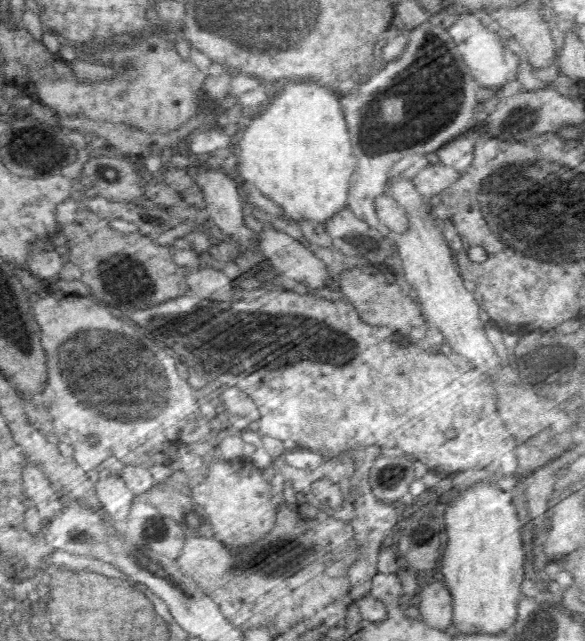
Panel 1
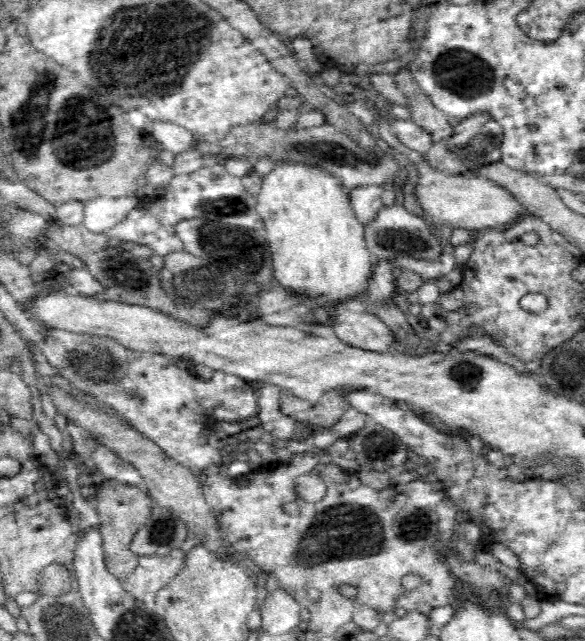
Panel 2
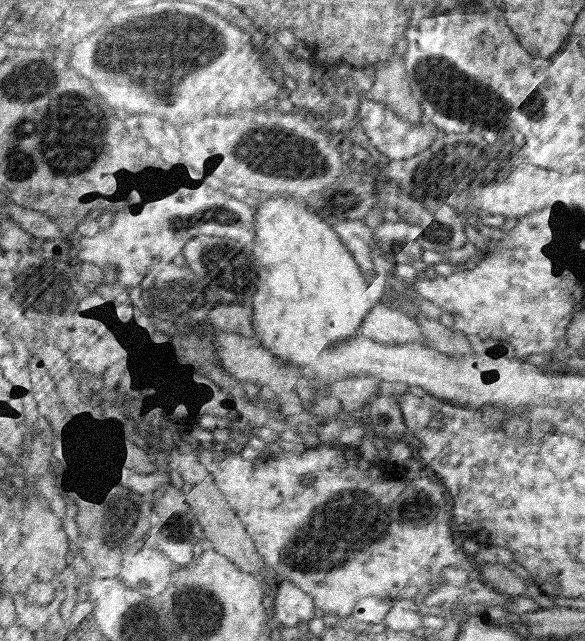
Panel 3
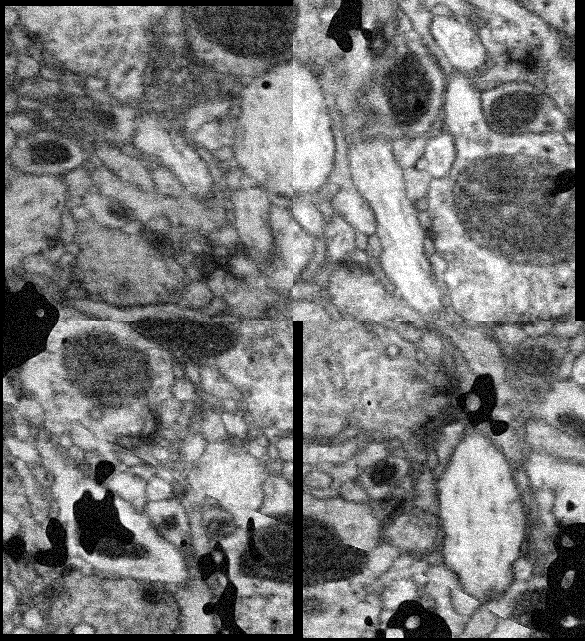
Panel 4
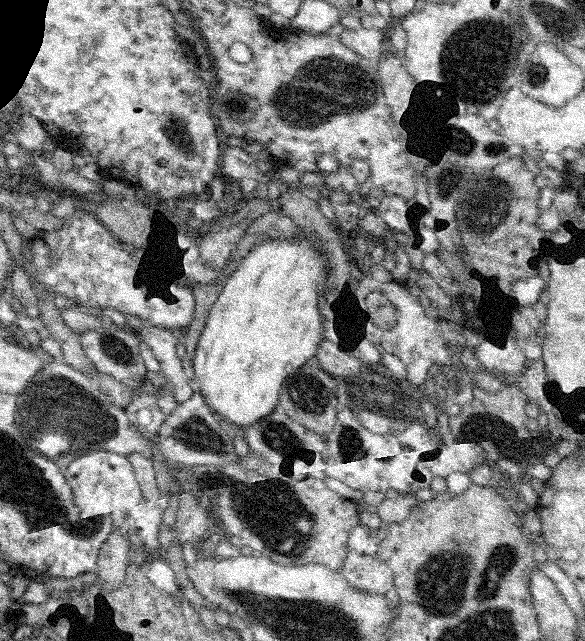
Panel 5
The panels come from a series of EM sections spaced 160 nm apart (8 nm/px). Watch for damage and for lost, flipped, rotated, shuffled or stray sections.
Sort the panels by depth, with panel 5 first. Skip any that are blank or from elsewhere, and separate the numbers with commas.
5, 3, 2, 1, 4

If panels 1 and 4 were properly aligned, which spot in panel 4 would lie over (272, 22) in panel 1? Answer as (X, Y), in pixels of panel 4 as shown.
(263, 22)

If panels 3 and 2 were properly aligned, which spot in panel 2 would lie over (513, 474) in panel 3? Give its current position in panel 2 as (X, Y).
(502, 486)

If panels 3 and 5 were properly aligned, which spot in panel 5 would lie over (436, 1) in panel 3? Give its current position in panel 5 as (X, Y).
(60, 586)

